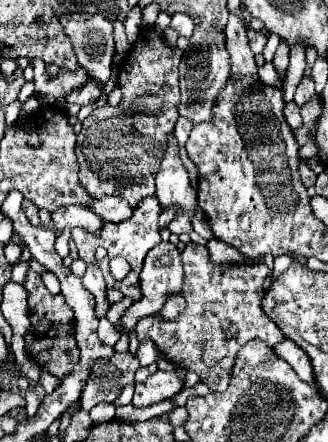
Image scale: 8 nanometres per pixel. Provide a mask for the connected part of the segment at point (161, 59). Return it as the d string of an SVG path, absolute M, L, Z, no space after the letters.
M139 39L125 55L119 71L119 87L123 99L117 107L97 107L81 123L77 135L79 181L93 199L119 195L131 207L147 195L155 195L155 173L163 161L167 139L179 119L180 87L177 67L181 53L169 45L151 45L153 39Z

